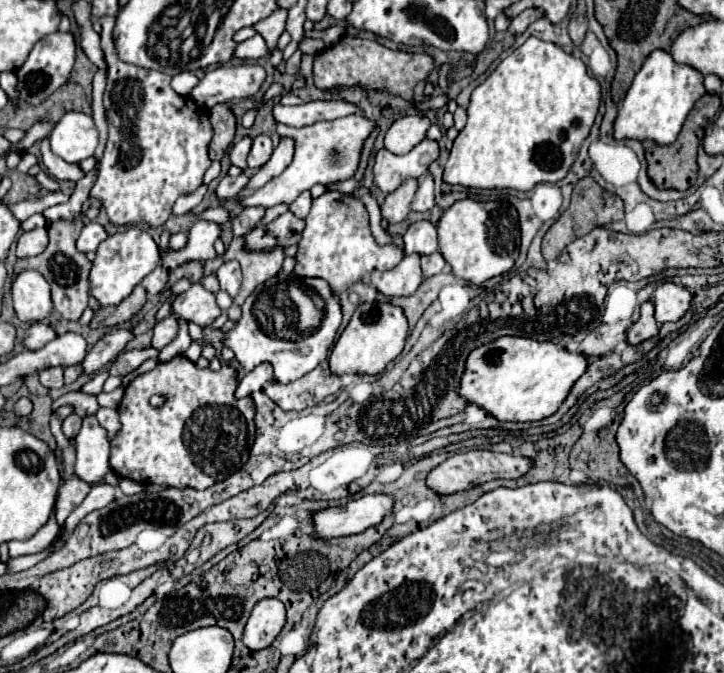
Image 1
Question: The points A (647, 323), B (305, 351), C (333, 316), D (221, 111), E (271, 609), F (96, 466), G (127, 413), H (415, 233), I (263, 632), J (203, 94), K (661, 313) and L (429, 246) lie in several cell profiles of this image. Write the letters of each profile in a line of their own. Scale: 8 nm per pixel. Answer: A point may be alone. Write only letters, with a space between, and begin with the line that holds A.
A
B C
D
E I
F
G
H L
J
K

